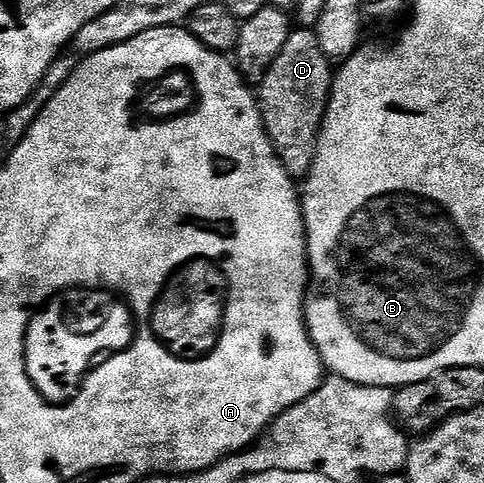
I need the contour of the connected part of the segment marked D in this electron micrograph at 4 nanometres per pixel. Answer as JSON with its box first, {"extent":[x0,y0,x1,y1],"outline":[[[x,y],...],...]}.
{"extent":[257,29,335,179],"outline":[[[297,29],[290,34],[287,45],[259,85],[257,96],[265,129],[282,163],[295,179],[306,178],[314,161],[321,123],[335,78],[331,67],[331,61],[322,53],[316,32]]]}

